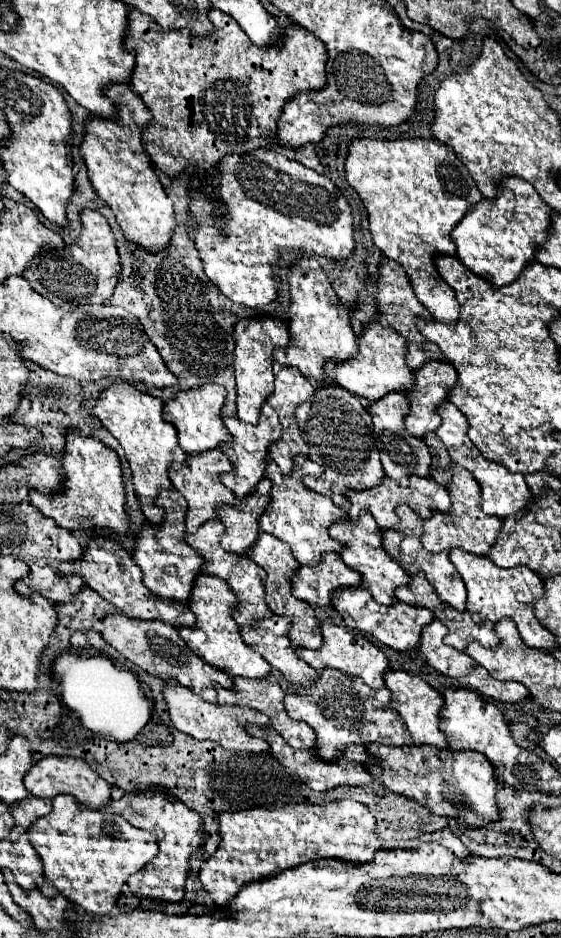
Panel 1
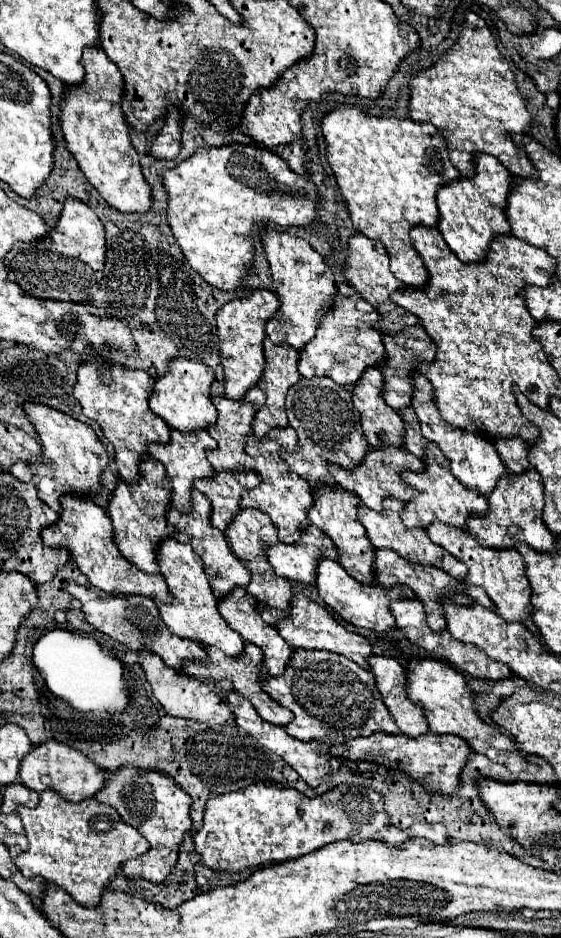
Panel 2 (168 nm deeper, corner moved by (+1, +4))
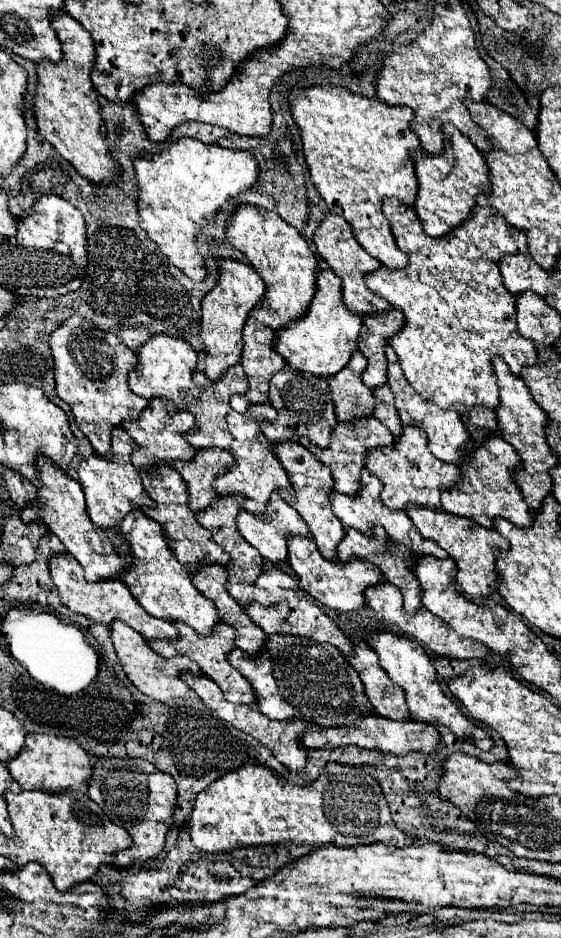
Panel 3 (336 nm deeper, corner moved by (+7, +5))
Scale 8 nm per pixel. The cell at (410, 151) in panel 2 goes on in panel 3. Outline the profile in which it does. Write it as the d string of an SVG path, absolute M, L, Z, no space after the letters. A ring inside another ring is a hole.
M308 85L308 87L294 87L288 91L288 109L294 117L294 123L302 135L302 151L306 165L310 169L312 183L320 197L326 201L330 213L342 215L356 237L356 241L382 265L390 269L402 269L408 261L408 255L398 251L390 225L382 213L382 199L396 197L406 205L412 205L418 193L418 181L414 175L414 165L410 159L412 149L422 149L418 137L410 129L410 121L414 119L414 111L402 105L386 105L376 97L364 97L352 93L338 85Z

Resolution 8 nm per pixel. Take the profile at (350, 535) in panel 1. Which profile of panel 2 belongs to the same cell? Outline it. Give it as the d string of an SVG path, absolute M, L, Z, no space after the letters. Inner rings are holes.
M318 486L318 488L314 488L314 506L308 510L308 520L314 526L318 526L326 536L332 538L332 542L336 544L338 554L340 554L340 564L346 568L346 572L352 578L356 578L362 584L374 584L374 580L376 580L376 572L374 572L376 548L368 540L366 530L362 528L364 524L360 522L358 508L360 508L360 498L356 498L356 494L346 492L342 488Z

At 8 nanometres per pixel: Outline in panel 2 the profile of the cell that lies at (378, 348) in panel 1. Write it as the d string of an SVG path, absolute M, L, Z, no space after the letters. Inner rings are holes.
M336 294L332 310L320 320L316 336L300 352L300 374L304 378L330 376L342 386L356 384L364 370L384 360L384 342L380 332L380 314L360 296Z

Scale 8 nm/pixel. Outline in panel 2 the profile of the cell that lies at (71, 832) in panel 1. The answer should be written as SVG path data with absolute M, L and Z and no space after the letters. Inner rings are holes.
M44 790L36 808L20 806L18 816L22 818L28 850L20 850L12 856L16 866L26 878L42 876L46 882L64 888L78 904L98 906L100 898L112 880L120 872L126 860L134 860L148 852L148 840L138 834L136 828L128 826L120 814L100 804L96 798L82 802L68 802L54 790Z

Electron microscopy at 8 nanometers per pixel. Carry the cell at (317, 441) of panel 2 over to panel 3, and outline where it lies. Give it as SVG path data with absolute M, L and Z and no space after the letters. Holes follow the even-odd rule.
M286 365L280 373L276 373L270 379L268 399L270 399L270 405L278 411L278 419L274 423L260 423L260 429L268 437L268 441L272 441L272 443L278 439L298 441L304 435L316 445L330 443L330 435L332 435L338 419L336 419L334 403L330 397L330 387L324 377L302 373L302 371L290 369Z

